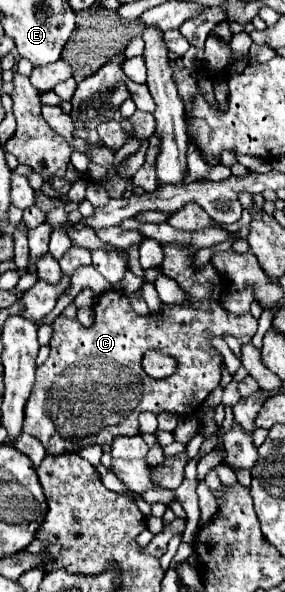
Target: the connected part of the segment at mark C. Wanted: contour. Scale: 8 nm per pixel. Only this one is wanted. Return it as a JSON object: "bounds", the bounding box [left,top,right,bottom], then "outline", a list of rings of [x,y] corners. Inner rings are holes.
{"bounds":[24,244,258,456],"outline":[[[164,244],[164,276],[174,278],[182,290],[190,296],[190,302],[184,306],[164,306],[158,314],[138,316],[134,314],[130,300],[124,292],[104,292],[98,296],[94,306],[94,324],[90,328],[84,328],[78,320],[68,318],[56,318],[52,328],[52,340],[50,340],[50,356],[48,360],[36,370],[36,388],[32,390],[32,396],[26,404],[26,420],[24,420],[24,432],[38,438],[48,454],[58,456],[66,452],[76,452],[86,446],[104,446],[112,444],[118,436],[136,436],[140,430],[138,416],[142,412],[170,412],[176,416],[190,416],[198,412],[206,396],[220,384],[220,362],[222,354],[210,346],[206,336],[198,330],[198,326],[216,326],[216,336],[232,334],[242,344],[246,344],[258,328],[256,318],[252,316],[232,316],[220,308],[220,296],[222,290],[228,290],[228,284],[224,284],[224,278],[216,274],[216,270],[208,264],[200,270],[192,268],[194,254],[188,254],[180,246]],[[144,350],[158,350],[164,354],[170,354],[176,358],[178,368],[172,376],[164,380],[164,384],[148,384],[148,376],[142,370],[142,356]]]}

